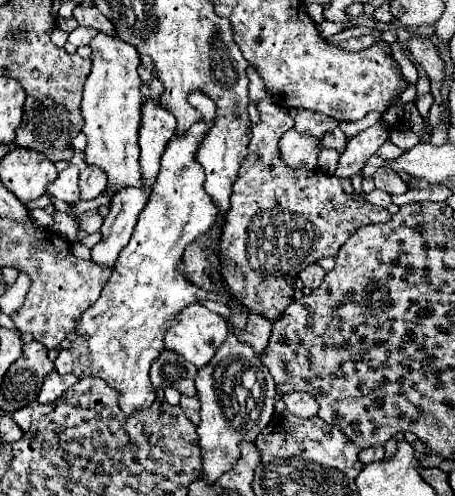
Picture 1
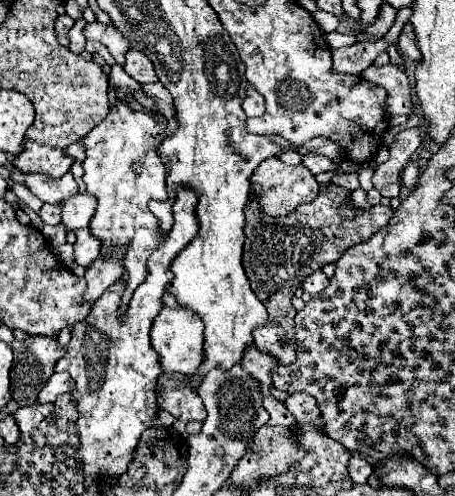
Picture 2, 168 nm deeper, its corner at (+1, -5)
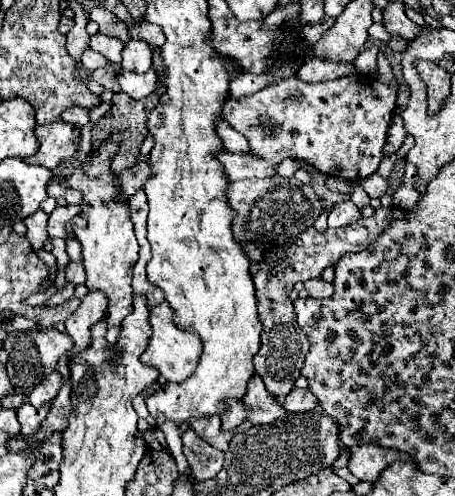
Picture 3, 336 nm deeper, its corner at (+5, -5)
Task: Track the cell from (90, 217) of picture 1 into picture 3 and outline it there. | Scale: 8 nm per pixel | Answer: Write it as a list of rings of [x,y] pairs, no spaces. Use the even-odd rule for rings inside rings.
[[[71,261],[71,263],[67,265],[67,269],[65,269],[65,279],[67,279],[67,283],[71,283],[71,285],[81,285],[81,283],[85,283],[85,269],[83,269],[81,261]]]

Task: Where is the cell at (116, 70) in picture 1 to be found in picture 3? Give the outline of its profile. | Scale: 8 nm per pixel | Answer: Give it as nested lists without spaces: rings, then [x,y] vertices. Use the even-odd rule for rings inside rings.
[[[111,135],[101,147],[99,155],[93,157],[87,165],[81,165],[67,181],[67,187],[73,187],[83,193],[81,213],[87,219],[87,227],[75,227],[75,237],[83,247],[83,267],[87,273],[85,287],[89,291],[101,291],[107,297],[107,343],[115,347],[125,315],[133,311],[133,289],[131,275],[133,265],[139,259],[139,243],[133,233],[133,223],[129,219],[129,205],[117,201],[119,187],[113,181],[113,173],[109,171],[111,157],[119,149],[121,135]]]

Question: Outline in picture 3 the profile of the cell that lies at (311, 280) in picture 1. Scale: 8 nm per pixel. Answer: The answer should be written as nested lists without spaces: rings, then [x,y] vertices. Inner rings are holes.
[[[321,277],[305,281],[305,289],[307,289],[309,297],[313,297],[313,299],[327,299],[327,297],[333,295],[333,285],[323,281]]]

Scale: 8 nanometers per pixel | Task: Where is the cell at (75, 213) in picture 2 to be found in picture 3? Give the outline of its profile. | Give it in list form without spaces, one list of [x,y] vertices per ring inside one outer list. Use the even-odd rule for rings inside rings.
[[[67,205],[67,207],[55,207],[53,213],[49,215],[49,223],[47,223],[47,231],[49,231],[49,237],[67,237],[67,221],[79,213],[79,207],[75,205]]]

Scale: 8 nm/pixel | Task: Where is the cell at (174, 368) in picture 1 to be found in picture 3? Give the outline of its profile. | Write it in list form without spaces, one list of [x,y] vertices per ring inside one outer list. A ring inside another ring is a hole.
[[[215,415],[213,417],[203,417],[203,419],[197,419],[197,421],[195,419],[191,421],[191,429],[197,431],[201,435],[201,439],[207,441],[211,447],[215,447],[215,449],[219,449],[223,453],[225,453],[225,449],[229,449],[229,441],[233,439],[233,435],[243,433],[249,427],[251,427],[251,423],[245,421],[245,423],[241,423],[233,431],[223,431],[221,429],[221,421]]]

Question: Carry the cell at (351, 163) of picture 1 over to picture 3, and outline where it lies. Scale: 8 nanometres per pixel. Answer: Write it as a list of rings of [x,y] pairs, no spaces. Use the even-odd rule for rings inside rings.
[[[351,201],[335,205],[335,209],[329,213],[329,227],[331,229],[339,229],[339,227],[355,223],[355,221],[359,221],[359,209]]]

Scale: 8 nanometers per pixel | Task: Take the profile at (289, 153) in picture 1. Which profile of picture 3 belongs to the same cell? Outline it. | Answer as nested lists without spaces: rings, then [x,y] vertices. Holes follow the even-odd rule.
[[[265,177],[265,179],[245,179],[235,181],[227,189],[229,207],[235,211],[233,217],[233,237],[243,247],[245,257],[251,263],[261,263],[263,253],[275,245],[285,245],[289,239],[299,237],[309,229],[321,215],[323,207],[311,185],[285,177]]]

